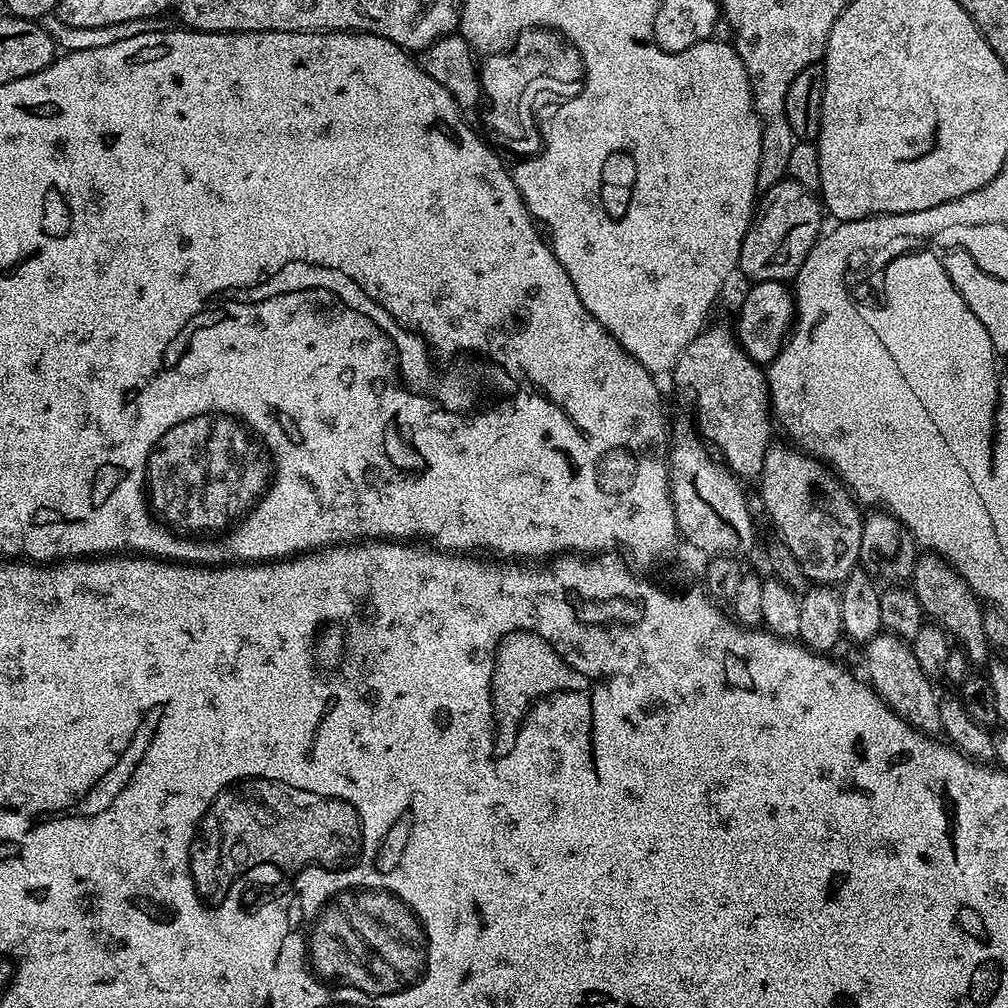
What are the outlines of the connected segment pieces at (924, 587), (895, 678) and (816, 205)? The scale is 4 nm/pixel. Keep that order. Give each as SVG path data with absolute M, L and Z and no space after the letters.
M935 554L921 555L916 561L916 569L912 572L910 587L915 592L925 617L931 623L940 625L963 649L973 665L980 663L983 665L989 659L990 647L986 631L982 630L984 608L981 601L977 593L970 590L967 582L956 573L955 568L944 557Z
M881 634L863 645L864 664L868 667L867 679L876 693L912 728L925 734L940 732L942 718L940 717L941 697L936 696L936 688L930 677L918 666L918 658L914 658L912 645L907 640L899 640L891 634Z
M785 178L779 180L774 186L763 189L754 208L752 224L746 230L742 242L738 265L739 275L744 275L748 282L788 282L795 279L797 270L801 268L810 249L819 239L822 218L824 219L824 210L819 199L804 187L798 186L793 180Z

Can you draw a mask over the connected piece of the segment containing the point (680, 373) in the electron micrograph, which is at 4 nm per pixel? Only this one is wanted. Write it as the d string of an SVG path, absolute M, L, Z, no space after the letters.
M705 327L690 342L690 346L682 350L676 365L670 369L671 376L696 407L695 427L699 435L719 453L733 476L755 481L773 443L774 417L767 375L761 365L755 364L746 355L740 341L736 339L735 331L731 327Z

